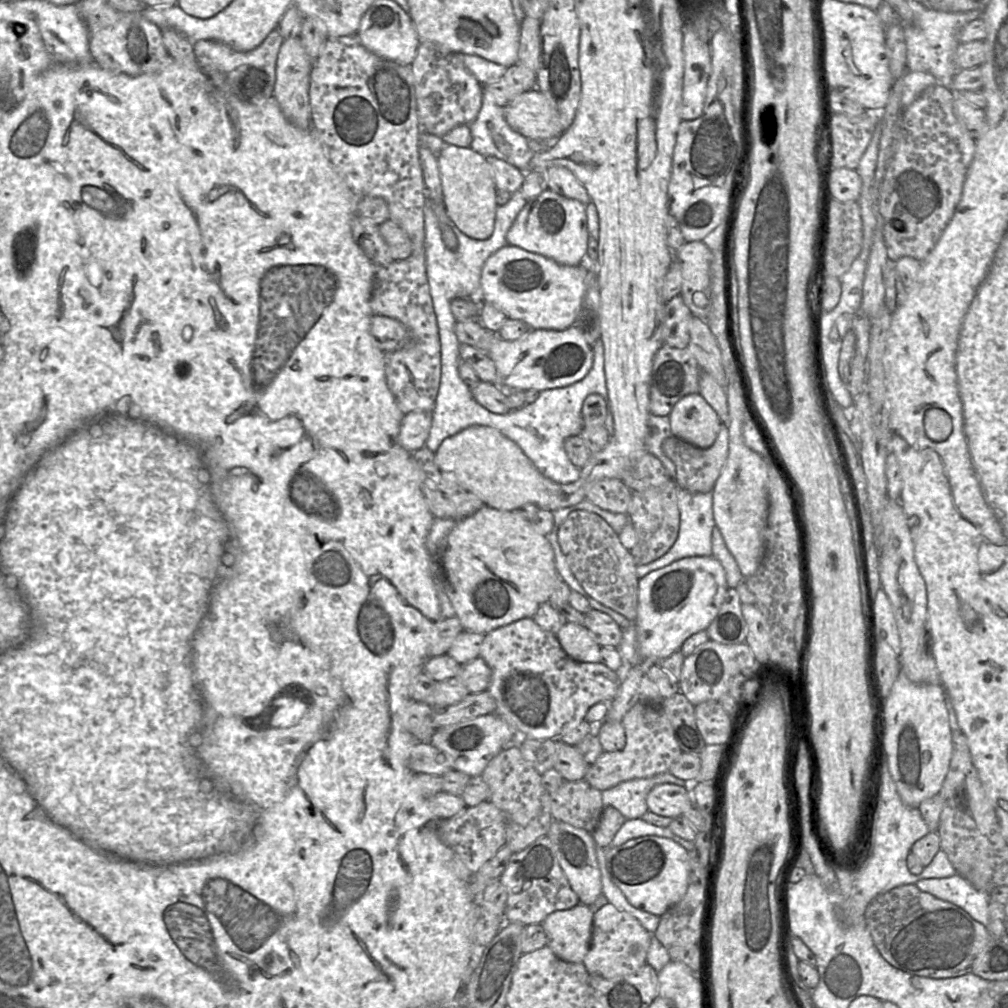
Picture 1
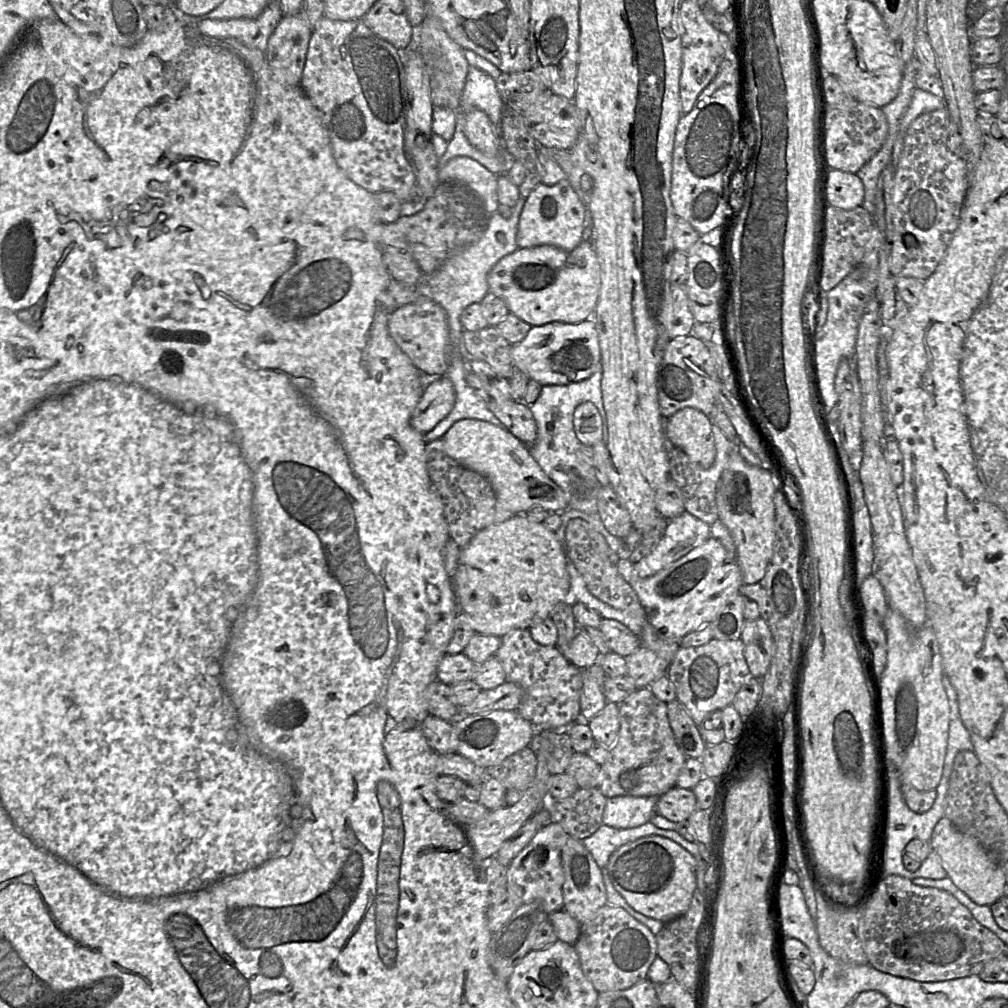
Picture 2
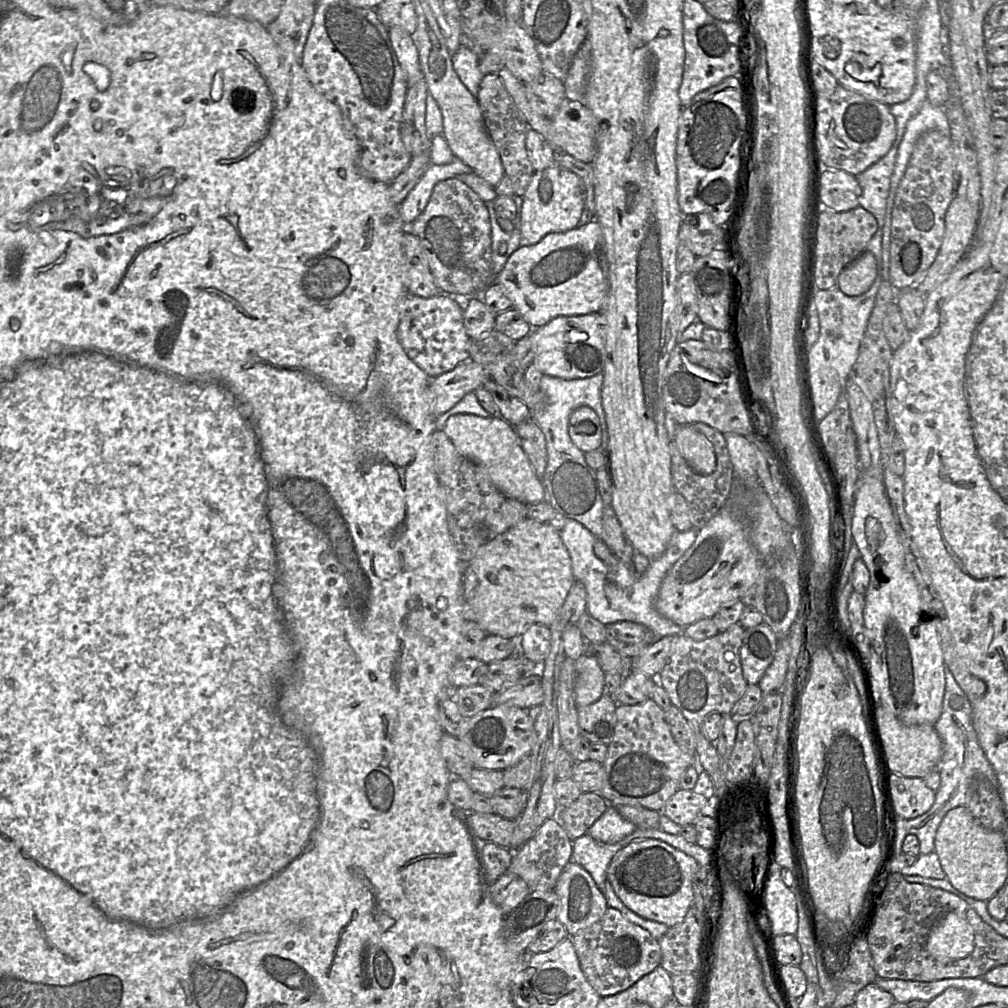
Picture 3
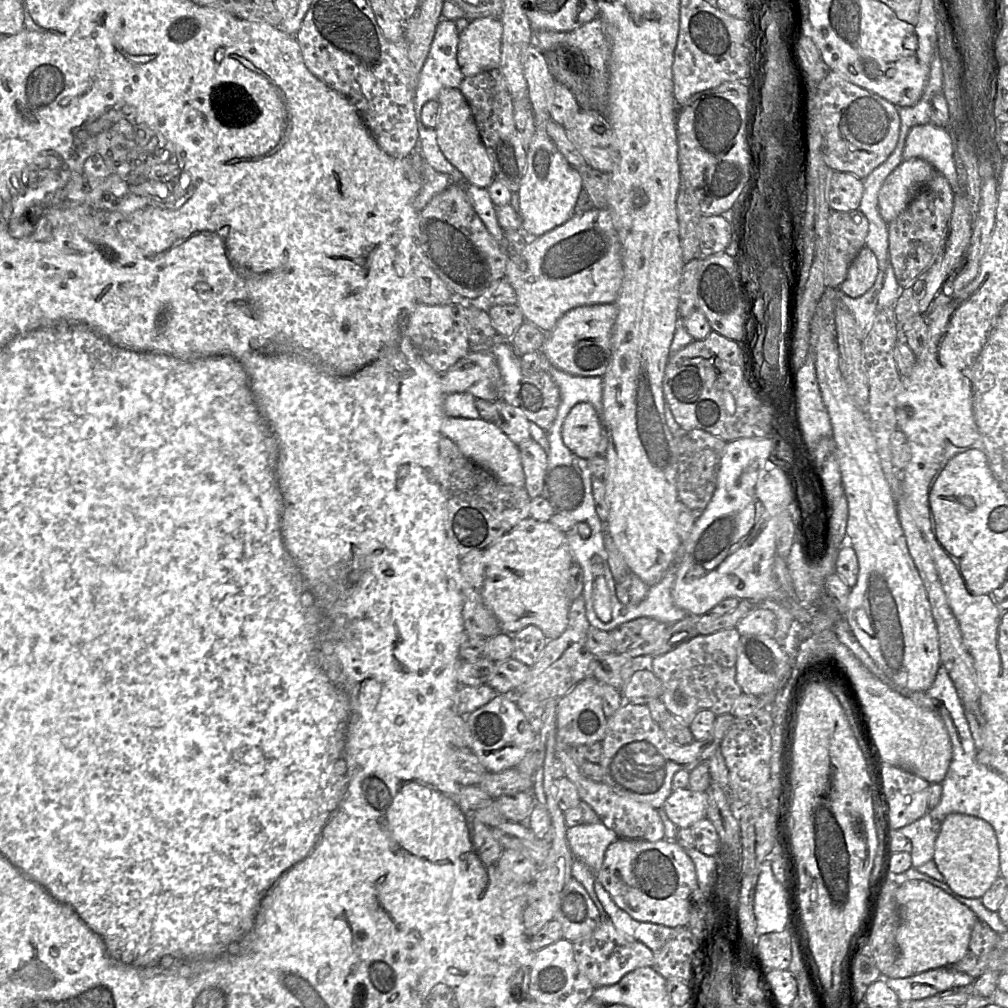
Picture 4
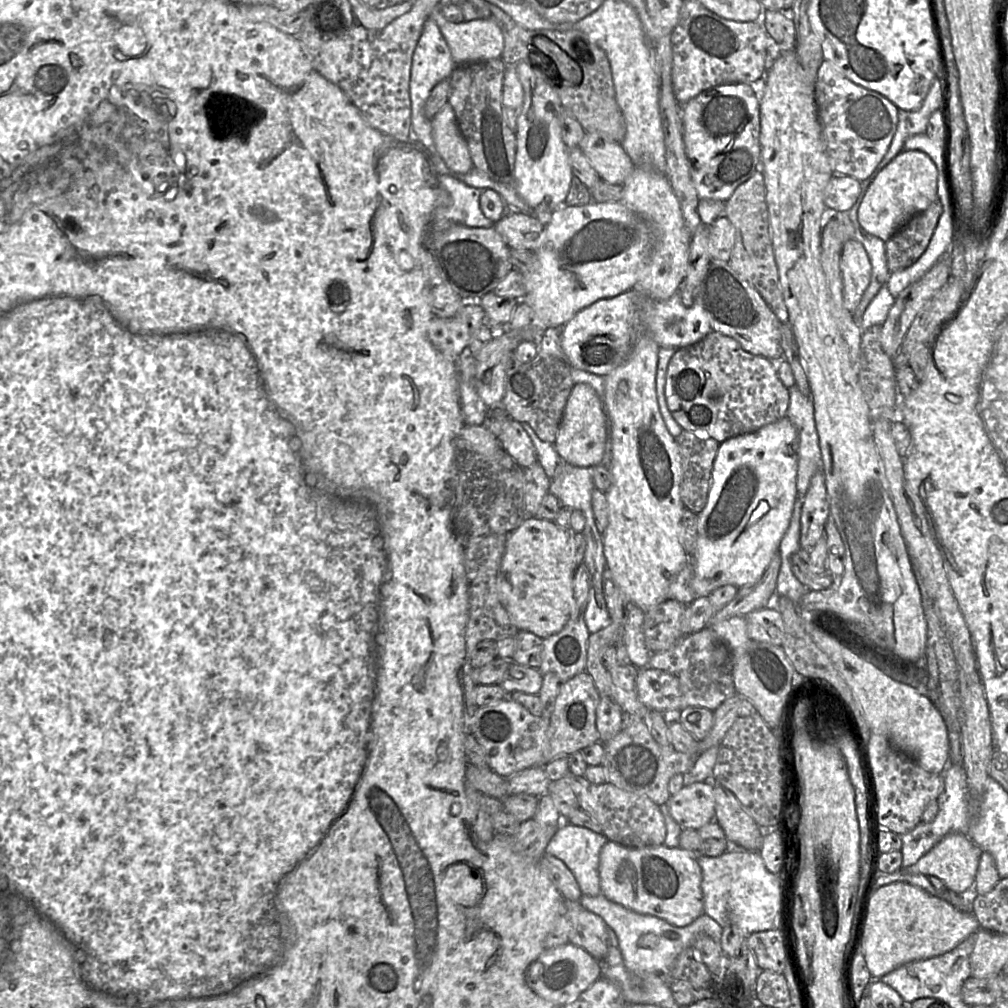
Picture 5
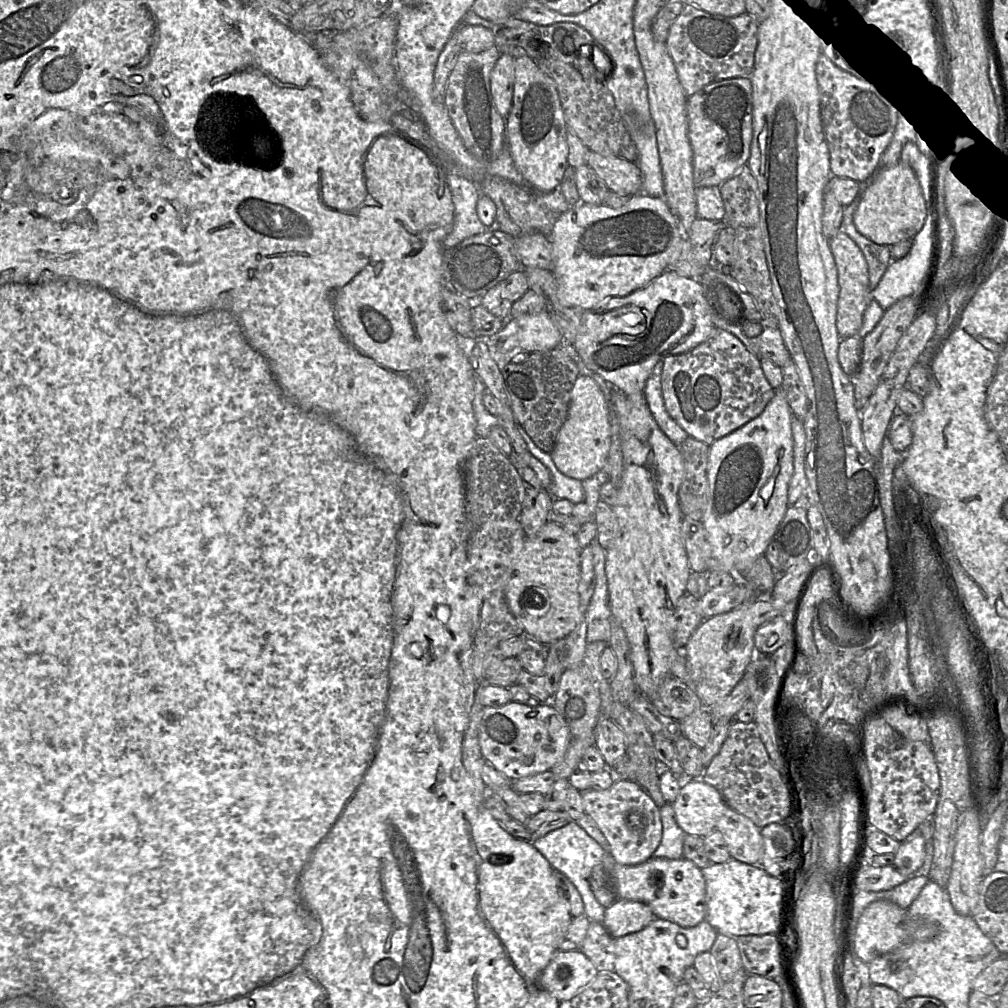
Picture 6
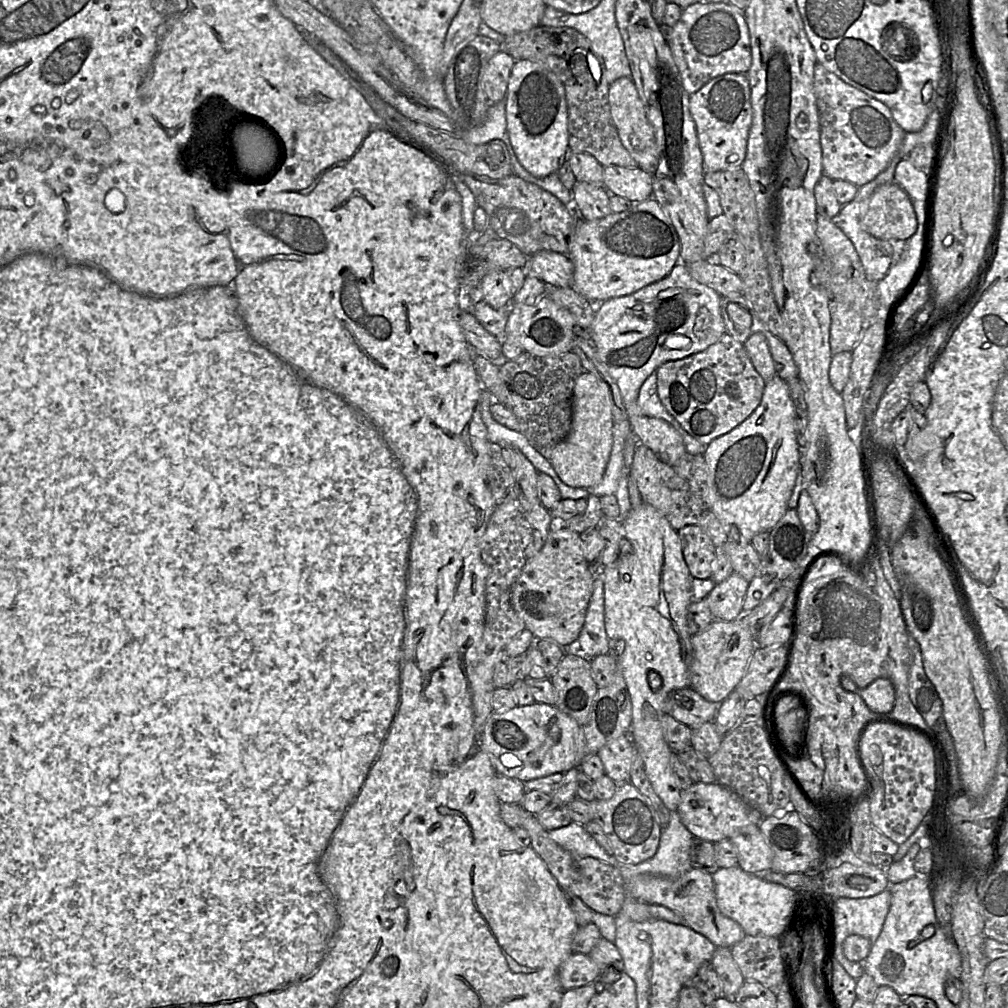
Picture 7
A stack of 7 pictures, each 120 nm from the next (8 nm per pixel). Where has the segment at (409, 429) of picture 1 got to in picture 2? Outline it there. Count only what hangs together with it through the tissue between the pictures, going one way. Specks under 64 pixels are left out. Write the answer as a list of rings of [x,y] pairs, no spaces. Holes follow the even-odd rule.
[[[446,377],[427,379],[424,391],[411,415],[411,425],[425,434],[446,417],[455,403],[452,382]]]

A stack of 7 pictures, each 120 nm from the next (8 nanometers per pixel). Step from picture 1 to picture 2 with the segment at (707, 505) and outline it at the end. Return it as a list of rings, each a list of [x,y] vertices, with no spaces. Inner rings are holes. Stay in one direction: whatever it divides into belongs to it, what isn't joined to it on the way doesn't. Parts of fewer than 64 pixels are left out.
[[[684,511],[669,519],[665,532],[656,548],[646,557],[633,564],[640,578],[655,575],[702,545],[710,535],[710,525]]]

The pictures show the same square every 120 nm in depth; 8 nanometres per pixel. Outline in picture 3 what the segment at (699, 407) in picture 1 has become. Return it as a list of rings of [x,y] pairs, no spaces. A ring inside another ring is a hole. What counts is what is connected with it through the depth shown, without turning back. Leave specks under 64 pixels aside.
[[[691,425],[679,426],[675,442],[689,466],[701,475],[709,475],[716,468],[716,454],[712,443]]]

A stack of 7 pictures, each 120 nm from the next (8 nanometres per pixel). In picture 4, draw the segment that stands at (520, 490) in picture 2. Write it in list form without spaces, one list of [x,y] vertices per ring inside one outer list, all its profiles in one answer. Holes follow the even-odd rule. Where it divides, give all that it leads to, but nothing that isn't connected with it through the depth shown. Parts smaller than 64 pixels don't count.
[[[446,416],[441,425],[441,434],[455,442],[460,451],[471,461],[488,470],[503,484],[525,487],[525,475],[520,451],[495,422],[481,418],[469,419]]]

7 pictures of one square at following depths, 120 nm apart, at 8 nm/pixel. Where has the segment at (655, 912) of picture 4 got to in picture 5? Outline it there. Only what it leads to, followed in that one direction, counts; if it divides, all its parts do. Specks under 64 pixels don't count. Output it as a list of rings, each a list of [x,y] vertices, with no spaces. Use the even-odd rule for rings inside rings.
[[[608,840],[600,851],[601,893],[609,900],[637,913],[656,916],[684,927],[703,913],[702,872],[687,851],[665,845],[626,847]]]

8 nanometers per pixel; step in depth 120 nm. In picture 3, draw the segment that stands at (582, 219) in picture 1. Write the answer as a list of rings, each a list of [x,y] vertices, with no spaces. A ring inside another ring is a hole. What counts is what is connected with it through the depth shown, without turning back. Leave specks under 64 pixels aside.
[[[557,162],[542,171],[535,171],[523,196],[521,212],[521,246],[534,245],[549,233],[566,232],[579,224],[585,202],[582,180]]]

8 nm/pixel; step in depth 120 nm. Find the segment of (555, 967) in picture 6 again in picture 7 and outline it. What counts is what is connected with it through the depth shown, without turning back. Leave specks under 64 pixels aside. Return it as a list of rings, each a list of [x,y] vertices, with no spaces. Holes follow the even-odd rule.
[[[572,953],[559,967],[559,978],[564,990],[588,985],[600,975],[588,954]]]

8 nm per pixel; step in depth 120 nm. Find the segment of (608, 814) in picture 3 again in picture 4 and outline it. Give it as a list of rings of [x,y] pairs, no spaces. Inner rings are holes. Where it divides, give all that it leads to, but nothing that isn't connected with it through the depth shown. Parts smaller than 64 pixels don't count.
[[[602,822],[569,827],[566,837],[574,857],[585,863],[595,874],[601,869],[608,846],[619,838],[615,831],[607,828]]]

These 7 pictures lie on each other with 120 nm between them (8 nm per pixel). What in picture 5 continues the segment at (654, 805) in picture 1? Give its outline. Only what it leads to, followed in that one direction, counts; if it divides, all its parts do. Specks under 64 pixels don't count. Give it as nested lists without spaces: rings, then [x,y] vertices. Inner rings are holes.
[[[713,781],[686,784],[665,804],[682,829],[698,830],[714,820]]]

